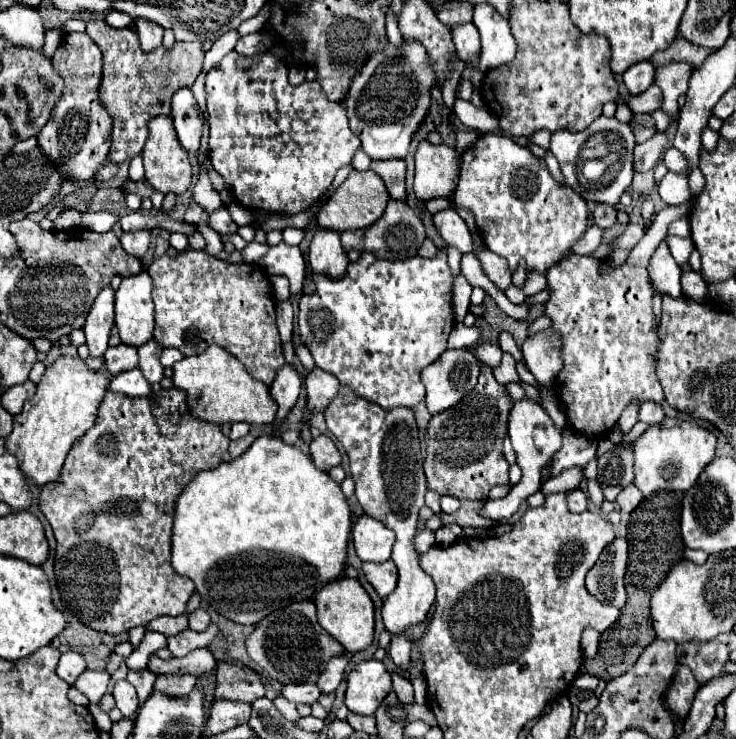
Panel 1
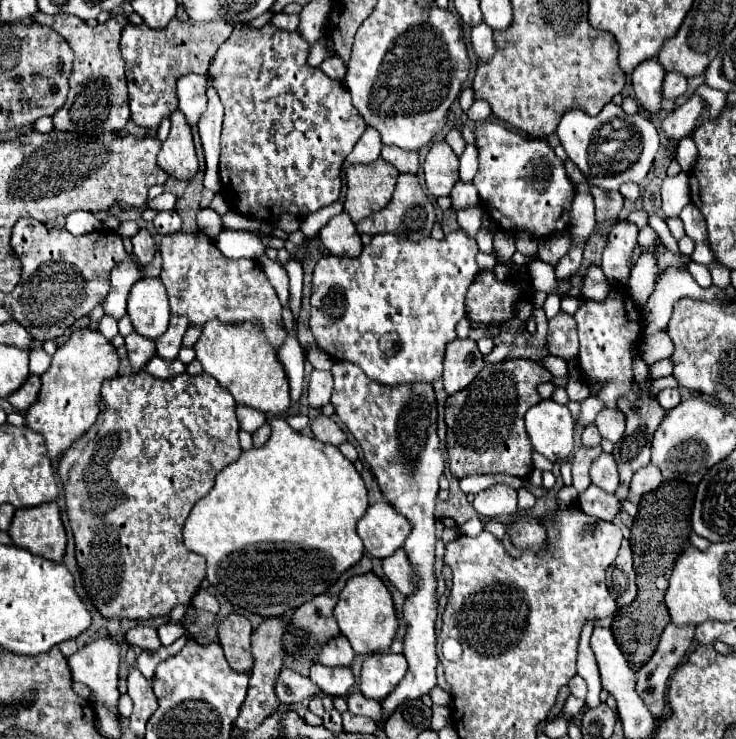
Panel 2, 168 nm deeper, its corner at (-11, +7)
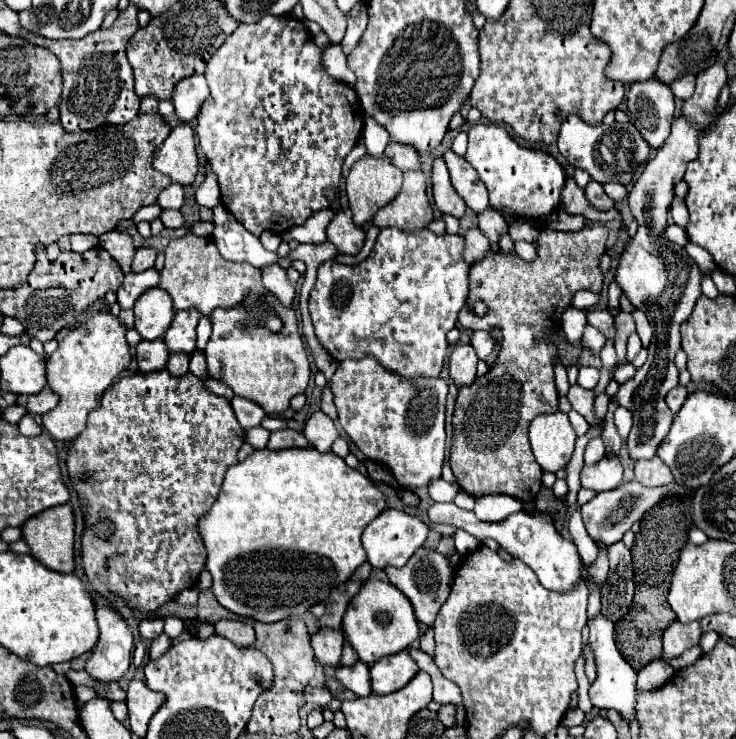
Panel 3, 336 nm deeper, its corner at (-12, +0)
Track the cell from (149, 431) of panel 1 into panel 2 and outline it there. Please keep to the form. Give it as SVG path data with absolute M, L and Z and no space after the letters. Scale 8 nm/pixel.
M139 371L139 373L119 375L115 379L103 381L101 405L99 405L101 413L99 413L97 421L93 423L91 431L87 431L87 435L77 439L73 443L73 447L63 453L59 467L57 467L57 473L65 487L67 515L71 521L73 535L75 535L75 551L77 551L77 563L79 563L81 577L83 577L83 587L103 617L107 617L107 619L111 619L111 617L141 619L143 621L143 619L167 615L177 603L191 601L191 597L199 589L199 585L205 577L205 559L193 551L187 551L187 547L183 545L181 531L183 531L185 519L187 519L189 511L193 509L193 505L201 497L205 497L211 491L211 487L215 485L215 475L241 455L239 437L237 437L239 421L235 417L235 405L237 403L235 403L235 399L231 399L231 393L223 391L223 387L219 387L219 383L215 383L215 379L211 379L211 375L203 375L203 373L195 375L195 377L189 373L183 373L183 375L175 375L171 379L155 379L153 375L147 375L147 371Z

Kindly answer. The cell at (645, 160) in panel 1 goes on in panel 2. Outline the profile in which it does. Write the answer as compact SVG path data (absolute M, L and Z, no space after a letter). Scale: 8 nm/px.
M695 91L683 105L679 105L673 113L669 113L663 119L663 131L667 133L667 139L679 141L679 139L691 135L703 107L705 107L705 99Z

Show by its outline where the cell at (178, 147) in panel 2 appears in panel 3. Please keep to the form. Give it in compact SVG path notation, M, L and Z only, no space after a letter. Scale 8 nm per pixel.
M178 124L176 128L172 128L170 136L156 150L152 164L154 170L170 176L182 186L194 182L198 174L198 156L190 124Z

